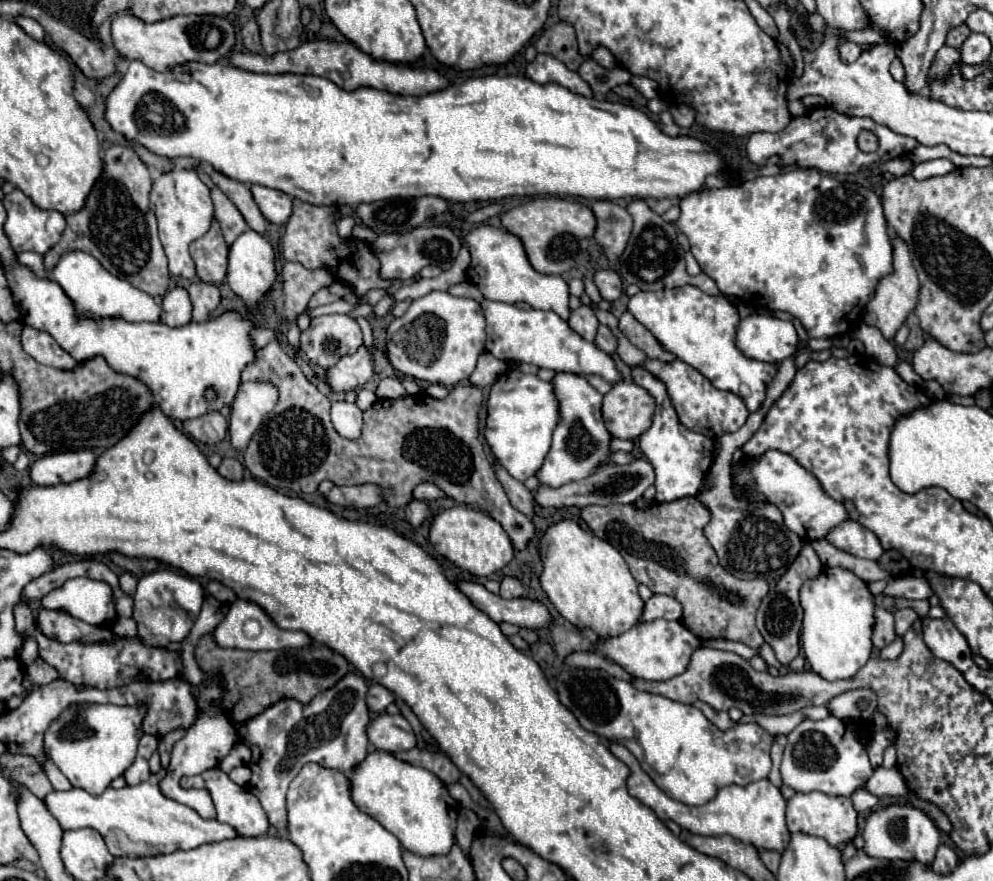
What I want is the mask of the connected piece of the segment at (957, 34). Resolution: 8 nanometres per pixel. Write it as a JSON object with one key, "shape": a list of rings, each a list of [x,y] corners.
{"shape":[[[960,24],[960,26],[950,28],[950,30],[948,30],[948,34],[946,34],[946,46],[960,50],[962,42],[964,42],[970,34],[972,34],[972,30],[970,30],[966,24]]]}

